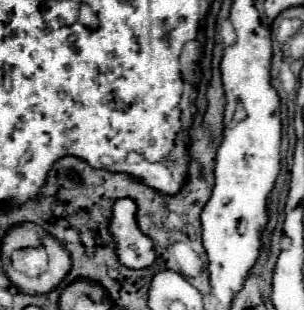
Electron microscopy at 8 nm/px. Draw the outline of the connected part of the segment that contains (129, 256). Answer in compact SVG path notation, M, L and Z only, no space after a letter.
M133 198L115 200L109 220L109 234L115 238L115 252L123 266L142 269L155 262L153 242L137 226L137 204Z

